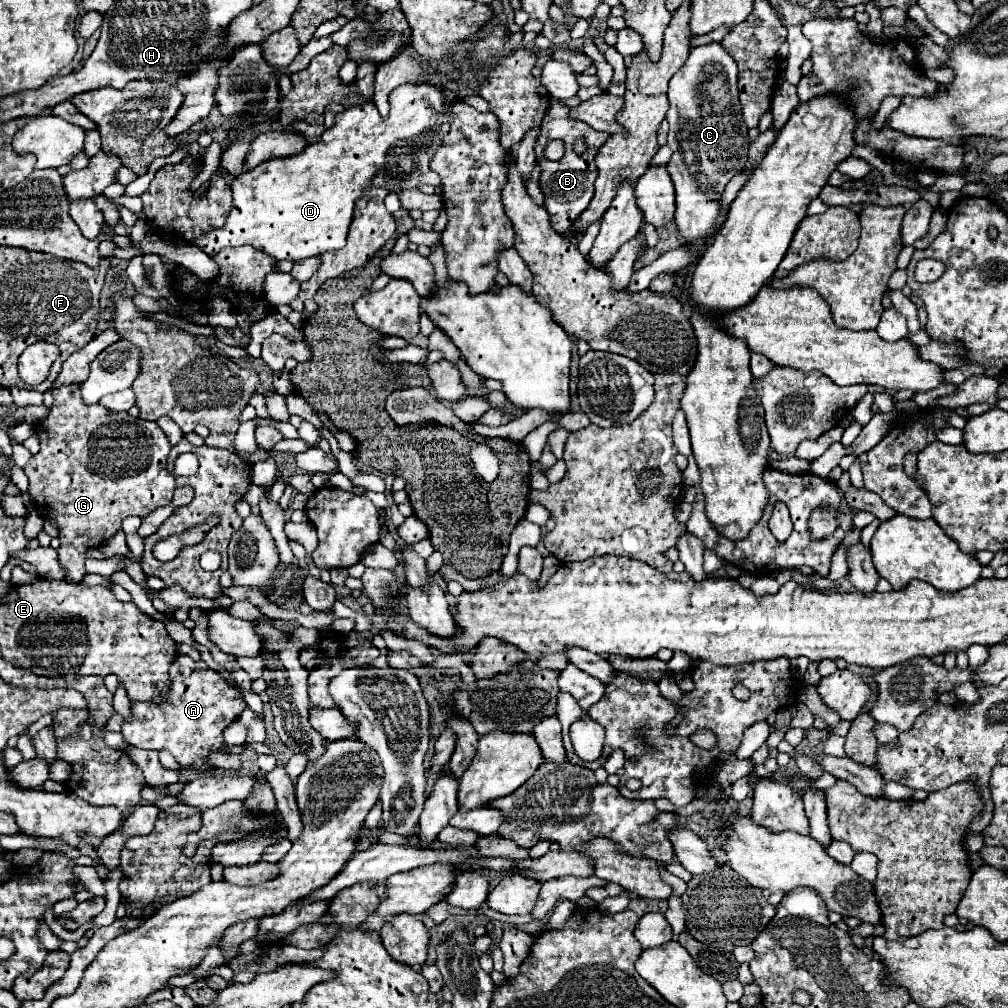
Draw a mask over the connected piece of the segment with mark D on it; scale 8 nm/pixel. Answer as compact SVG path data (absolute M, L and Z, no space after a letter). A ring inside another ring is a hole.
M400 85L390 93L390 117L382 119L378 109L372 103L362 103L350 107L336 115L336 123L332 129L326 129L320 141L310 143L302 153L270 159L268 163L260 163L256 169L240 173L232 189L232 211L226 219L226 225L210 231L208 235L200 235L194 245L198 245L210 257L216 255L224 247L252 245L258 251L268 253L274 259L302 261L308 257L322 255L330 249L340 249L346 245L348 227L354 215L354 203L366 187L384 187L392 193L400 189L418 189L420 183L440 185L440 177L430 171L428 163L434 157L436 149L442 145L442 139L450 131L450 107L446 101L446 89L440 91L432 85Z

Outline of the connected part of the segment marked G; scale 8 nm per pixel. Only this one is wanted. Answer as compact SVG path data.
M80 385L56 387L52 391L54 403L44 419L34 425L34 433L40 439L40 451L24 467L30 479L30 497L38 513L44 519L52 519L60 527L60 549L58 561L64 571L66 583L80 583L86 577L86 551L96 549L112 539L120 529L122 521L130 515L146 517L154 509L170 505L176 489L174 475L166 471L166 459L172 449L164 431L144 419L124 417L124 413L108 411L102 405L86 405L80 397Z

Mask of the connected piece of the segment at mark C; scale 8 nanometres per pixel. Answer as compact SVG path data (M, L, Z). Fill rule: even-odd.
M710 43L690 51L688 61L672 77L668 87L668 147L674 151L668 163L668 173L676 187L674 219L678 231L694 249L702 247L702 239L716 229L724 187L748 161L750 139L742 119L736 77L738 67L734 59L720 43ZM720 161L736 161L736 171L722 171Z

